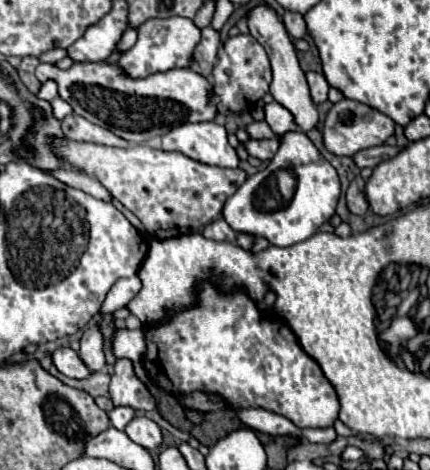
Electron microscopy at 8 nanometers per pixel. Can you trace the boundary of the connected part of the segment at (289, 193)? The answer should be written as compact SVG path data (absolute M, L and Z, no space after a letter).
M283 133L281 149L267 169L251 175L223 207L225 221L239 233L265 237L271 245L289 247L309 239L335 213L341 185L333 165L319 153L311 139L301 133Z

